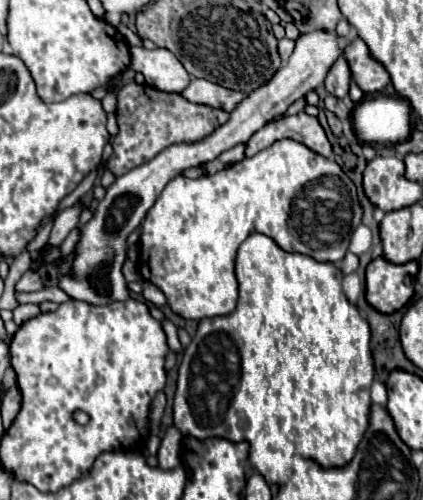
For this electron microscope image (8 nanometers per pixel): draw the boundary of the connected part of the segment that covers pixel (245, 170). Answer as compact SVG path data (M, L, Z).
M282 139L214 175L202 175L198 179L172 179L144 219L140 257L136 265L146 281L164 291L174 313L184 319L200 321L204 317L228 315L234 311L238 299L234 259L240 243L250 233L264 233L286 251L304 253L318 261L338 263L346 255L352 231L360 221L362 207L358 191L342 167L294 139Z

